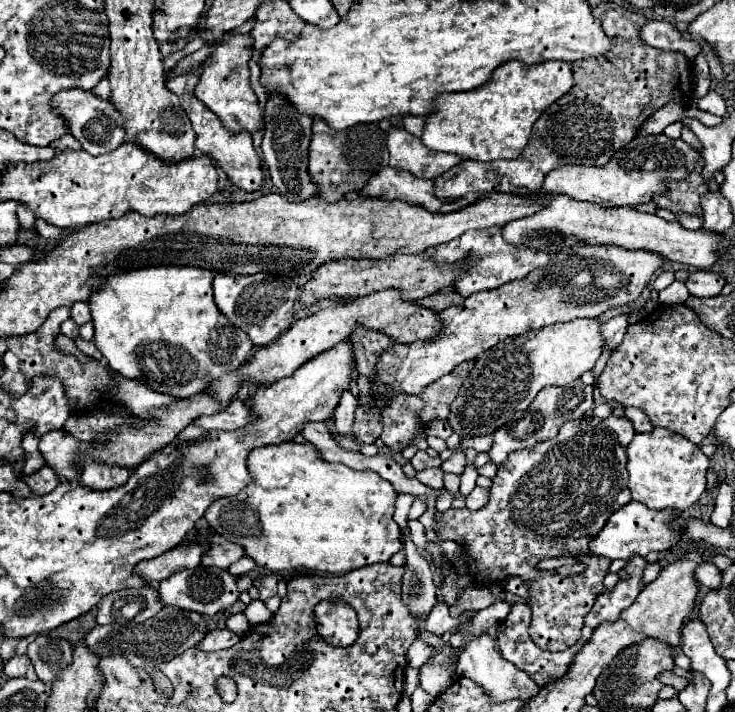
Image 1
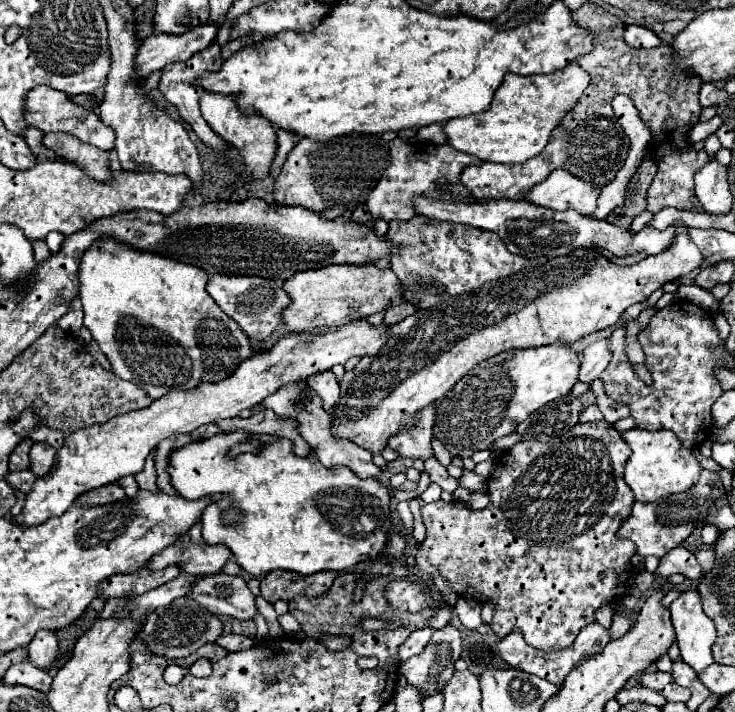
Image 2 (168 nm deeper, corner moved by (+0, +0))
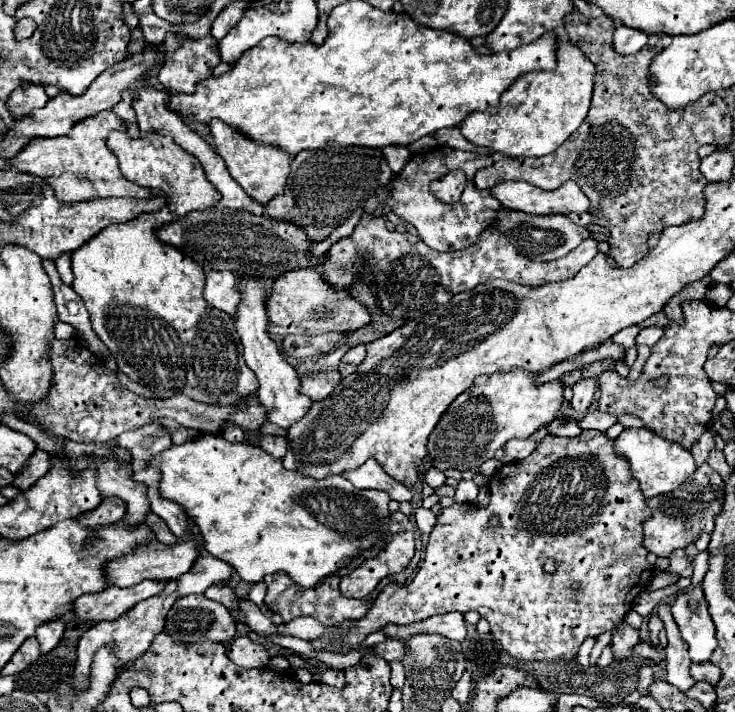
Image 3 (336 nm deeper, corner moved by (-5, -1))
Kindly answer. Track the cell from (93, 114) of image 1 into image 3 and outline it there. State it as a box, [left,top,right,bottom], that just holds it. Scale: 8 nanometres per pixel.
[6,85,48,119]

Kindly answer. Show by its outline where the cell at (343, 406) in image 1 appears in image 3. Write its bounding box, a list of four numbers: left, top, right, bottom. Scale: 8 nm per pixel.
[296,345,348,401]

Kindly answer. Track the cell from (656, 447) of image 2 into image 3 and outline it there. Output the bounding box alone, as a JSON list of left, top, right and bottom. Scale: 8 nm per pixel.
[614,429,696,499]

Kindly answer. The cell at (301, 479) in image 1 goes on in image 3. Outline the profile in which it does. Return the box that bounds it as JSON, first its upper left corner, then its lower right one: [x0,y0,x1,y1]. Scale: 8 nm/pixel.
[150,435,390,587]

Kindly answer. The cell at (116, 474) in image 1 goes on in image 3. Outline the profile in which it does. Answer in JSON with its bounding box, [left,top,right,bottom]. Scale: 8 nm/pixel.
[78,497,126,529]

